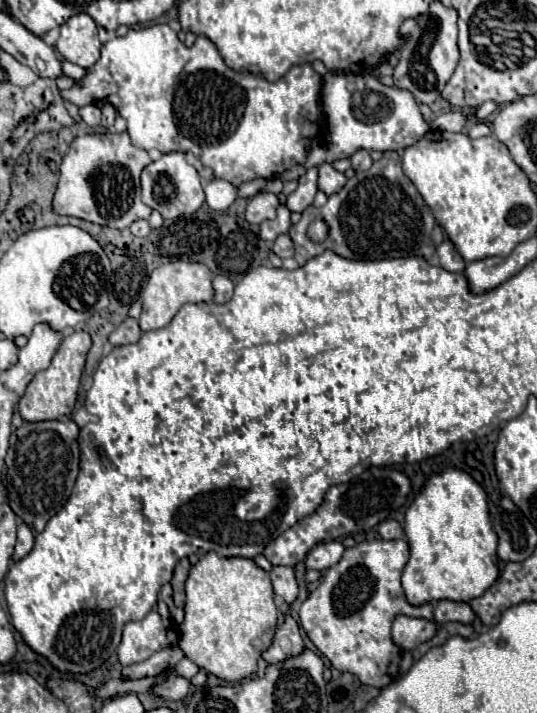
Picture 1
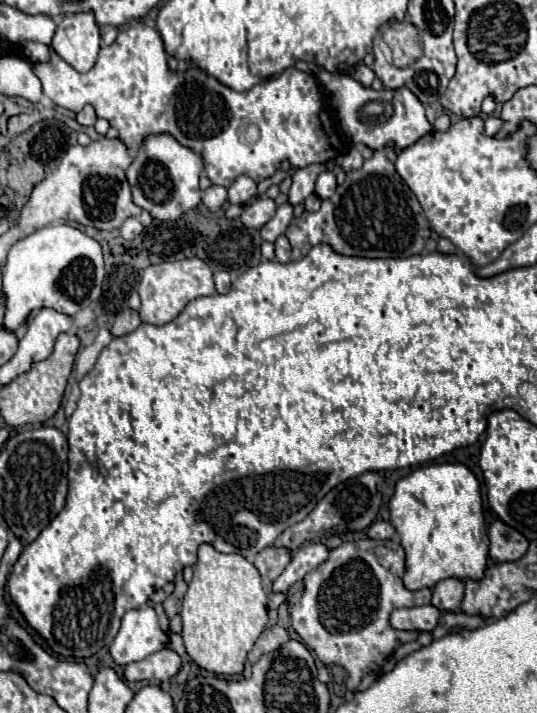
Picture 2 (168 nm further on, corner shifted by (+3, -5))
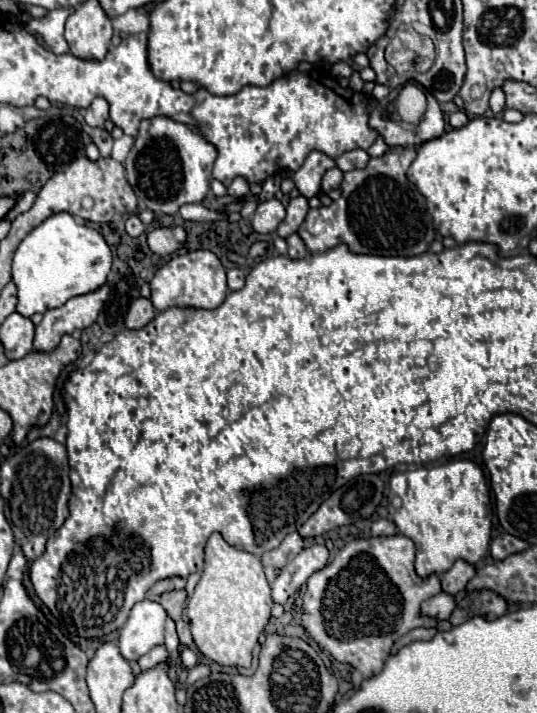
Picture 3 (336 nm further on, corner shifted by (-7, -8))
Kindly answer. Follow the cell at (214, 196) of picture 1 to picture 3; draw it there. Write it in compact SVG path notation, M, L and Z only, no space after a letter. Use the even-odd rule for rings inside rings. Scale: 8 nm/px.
M240 176L234 178L232 184L228 186L228 194L234 196L234 198L242 198L242 196L246 196L248 190L250 190L250 184L246 182L246 178L240 178Z

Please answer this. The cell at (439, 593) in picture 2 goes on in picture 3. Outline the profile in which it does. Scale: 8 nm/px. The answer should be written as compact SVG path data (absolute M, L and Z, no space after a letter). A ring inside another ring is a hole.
M456 560L454 566L452 566L448 572L440 574L442 590L448 592L448 594L458 594L460 590L466 588L468 580L474 578L474 574L476 574L474 564L466 562L466 560Z

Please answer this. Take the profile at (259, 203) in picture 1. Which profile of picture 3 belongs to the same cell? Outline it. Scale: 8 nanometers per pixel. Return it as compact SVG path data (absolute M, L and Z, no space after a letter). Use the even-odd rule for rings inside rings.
M272 198L266 202L260 202L254 216L252 216L252 228L260 234L272 234L276 232L278 224L284 220L286 210L280 200Z

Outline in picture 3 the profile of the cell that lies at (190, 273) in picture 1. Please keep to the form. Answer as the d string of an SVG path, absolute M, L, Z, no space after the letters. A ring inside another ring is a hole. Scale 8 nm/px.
M194 250L194 252L172 258L156 272L150 286L152 286L150 300L152 300L154 308L160 312L170 306L212 310L212 308L218 308L228 294L226 270L224 270L222 262L216 258L216 254L212 254L210 250Z

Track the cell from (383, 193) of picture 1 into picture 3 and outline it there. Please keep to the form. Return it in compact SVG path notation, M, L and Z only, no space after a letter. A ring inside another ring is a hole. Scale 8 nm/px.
M388 148L380 158L370 158L370 164L344 174L342 194L330 206L308 212L298 234L310 252L324 252L340 242L356 254L378 256L416 256L430 248L434 240L432 216L426 210L424 196L406 178L406 170L416 156L414 148Z

